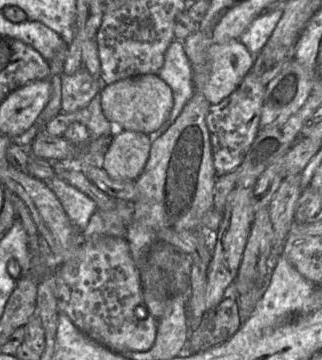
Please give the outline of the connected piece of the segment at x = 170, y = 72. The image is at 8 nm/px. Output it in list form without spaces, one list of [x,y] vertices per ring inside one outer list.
[[[175,39],[170,44],[157,75],[170,86],[174,104],[167,120],[150,135],[152,138],[162,135],[174,123],[194,94],[193,70],[182,41]]]

